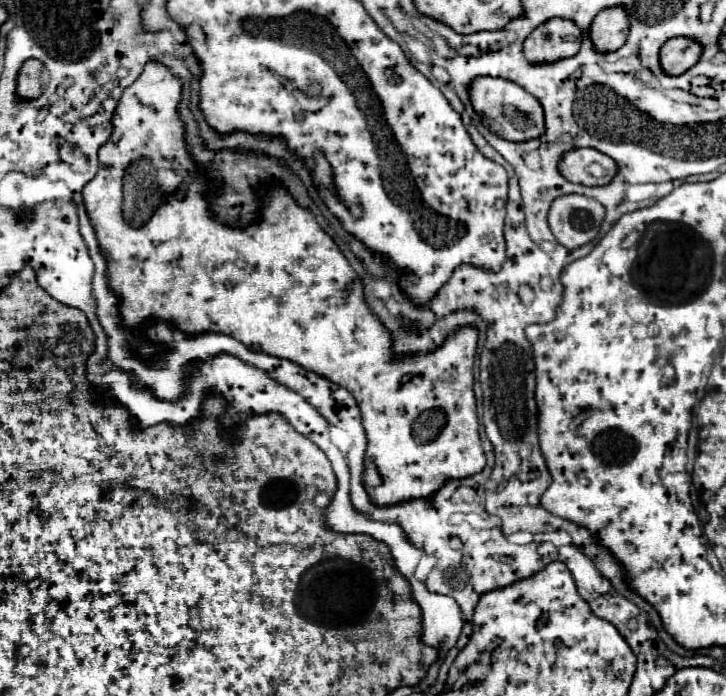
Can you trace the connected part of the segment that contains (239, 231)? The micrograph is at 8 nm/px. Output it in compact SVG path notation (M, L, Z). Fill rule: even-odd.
M149 62L145 66L145 70L141 72L141 76L123 92L119 106L115 110L113 116L113 134L111 140L99 150L99 164L101 170L97 172L95 180L87 182L87 186L83 188L83 204L87 210L87 216L91 218L91 224L95 226L95 234L99 238L99 248L103 250L103 258L107 258L107 280L111 282L111 290L115 290L115 294L119 294L119 298L123 298L123 302L119 302L119 316L123 318L123 326L127 326L127 330L131 330L137 338L137 342L131 344L131 354L139 356L141 360L151 360L153 356L165 352L163 346L149 342L149 340L141 340L141 332L145 330L145 324L149 320L159 320L171 326L175 326L177 330L183 330L183 334L201 334L203 330L215 330L227 336L237 338L239 342L243 342L247 348L255 348L279 358L287 358L335 384L339 384L341 388L347 388L351 394L355 394L357 404L361 408L361 422L367 434L367 450L365 450L365 464L377 464L377 474L381 476L383 484L375 486L375 488L367 488L367 494L371 494L371 502L375 502L377 506L395 506L395 502L409 502L411 498L429 498L435 494L435 490L441 490L445 486L445 482L449 480L461 480L467 476L473 476L477 472L481 472L486 466L486 456L481 448L481 440L479 440L479 422L477 412L475 412L475 396L473 396L473 360L477 354L478 330L475 328L459 328L449 340L445 340L445 344L425 356L409 356L409 358L401 358L401 360L393 360L391 358L391 340L387 330L381 326L381 322L371 314L371 310L367 308L365 300L363 300L363 286L361 280L357 278L355 270L349 266L349 262L345 260L345 256L339 252L339 248L335 246L335 242L319 228L319 224L315 222L313 214L301 206L297 206L297 202L287 194L287 190L283 188L273 188L265 200L263 200L263 212L261 212L261 220L249 228L227 228L223 224L217 224L211 214L209 214L209 202L207 202L207 184L205 178L201 174L197 174L197 178L193 180L193 166L191 166L191 158L185 152L185 144L183 144L183 122L179 120L177 114L177 104L181 98L181 84L179 80L169 72L169 68L157 64L157 62ZM137 160L145 160L147 164L153 164L157 168L157 182L159 182L159 196L161 196L161 204L157 206L157 210L153 212L153 216L149 218L149 222L141 228L131 228L125 224L123 214L121 214L121 180L125 176L125 170L129 168L131 162Z

